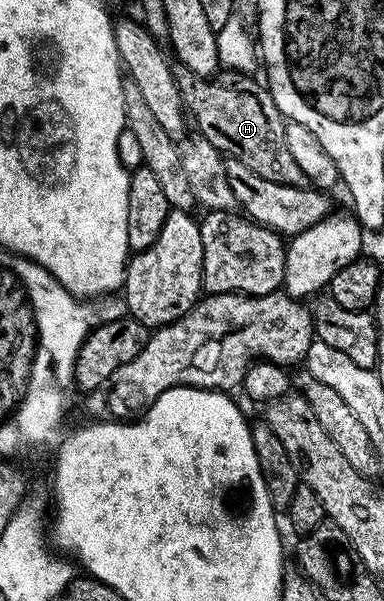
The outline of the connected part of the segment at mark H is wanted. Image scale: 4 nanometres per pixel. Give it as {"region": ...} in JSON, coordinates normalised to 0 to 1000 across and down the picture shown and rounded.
{"region":[[[487,111],[458,118],[464,153],[482,183],[516,203],[523,230],[539,231],[581,260],[625,268],[677,295],[753,311],[799,309],[797,290],[750,255],[745,205],[714,173],[714,163],[651,121],[570,116],[544,128],[518,128]]]}

